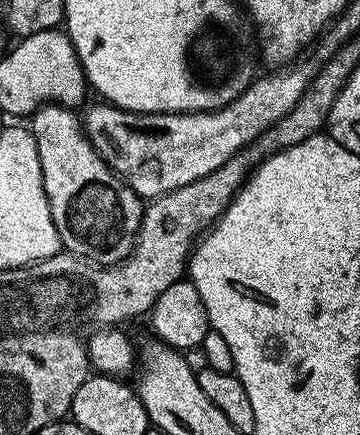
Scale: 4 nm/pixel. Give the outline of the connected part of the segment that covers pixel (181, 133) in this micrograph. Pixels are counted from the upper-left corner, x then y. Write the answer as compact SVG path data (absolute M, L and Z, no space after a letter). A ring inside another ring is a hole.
M303 61L291 67L277 68L272 71L276 73L270 74L269 77L257 76L252 82L252 88L246 90L238 100L224 109L213 109L210 113L127 113L117 105L99 103L100 105L90 106L89 104L83 110L85 113L82 113L84 133L88 136L88 141L97 155L141 199L160 197L163 193L169 193L178 187L186 187L186 183L194 183L210 175L210 171L218 171L222 163L229 161L245 145L252 144L270 127L274 127L274 123L282 119L282 115L292 110L298 103L298 99L302 99L302 95L308 90L318 72L317 62Z

